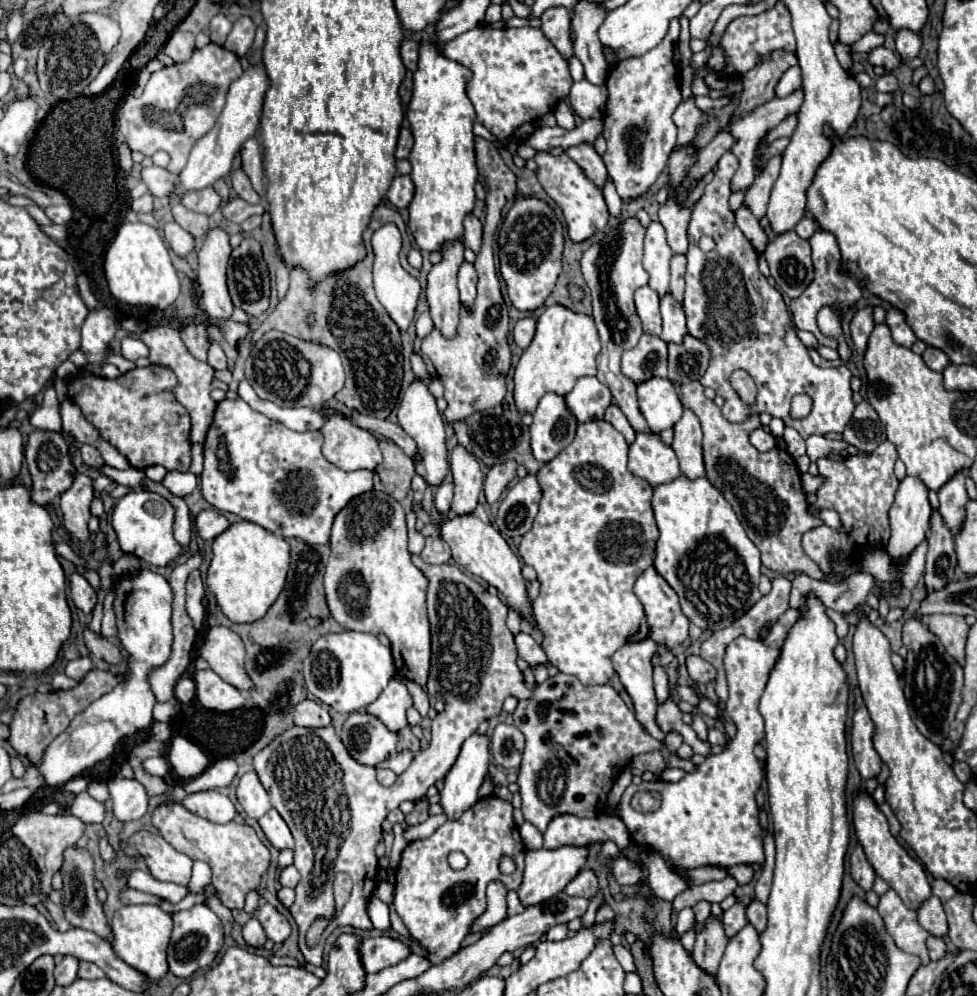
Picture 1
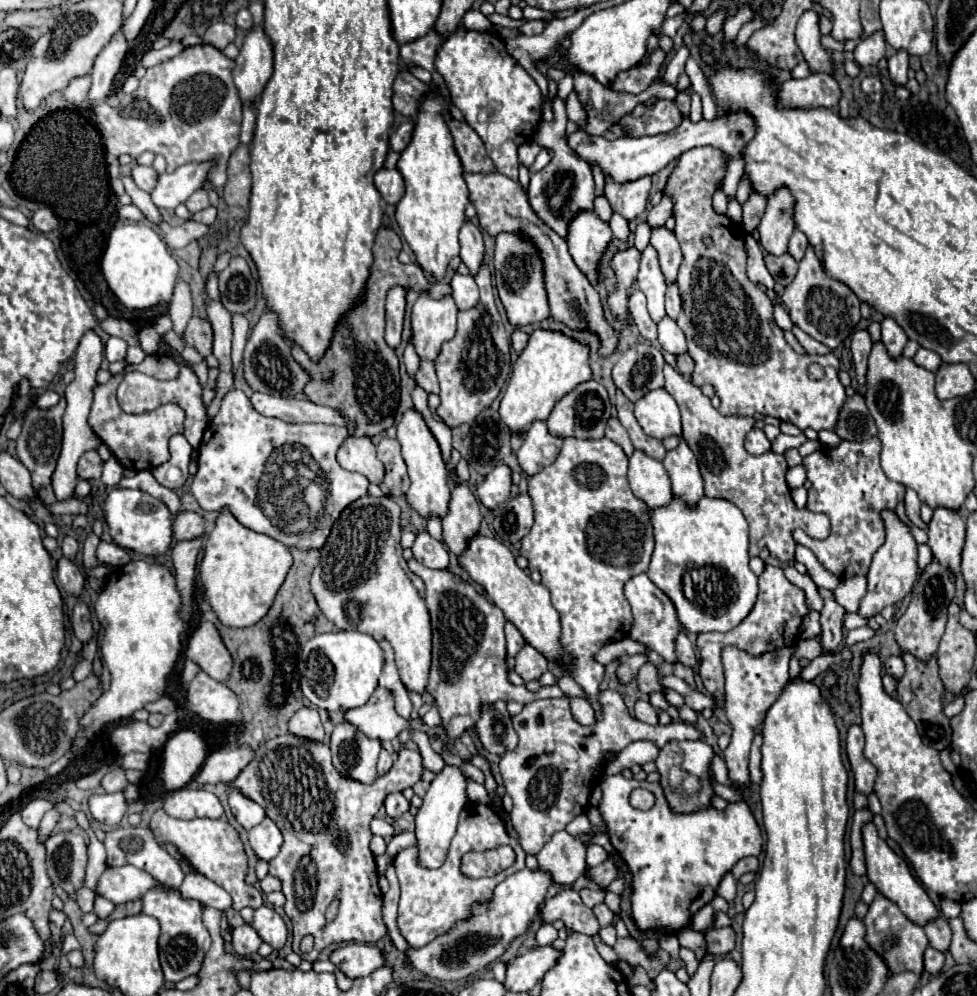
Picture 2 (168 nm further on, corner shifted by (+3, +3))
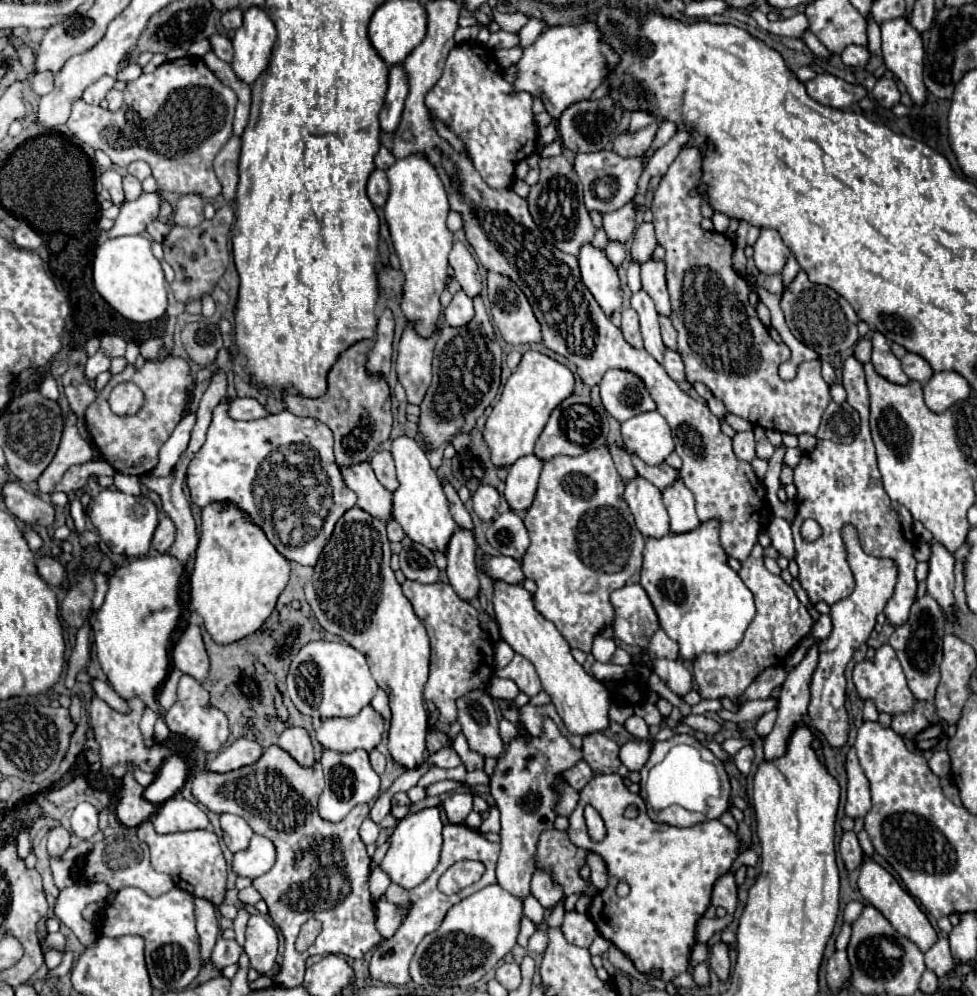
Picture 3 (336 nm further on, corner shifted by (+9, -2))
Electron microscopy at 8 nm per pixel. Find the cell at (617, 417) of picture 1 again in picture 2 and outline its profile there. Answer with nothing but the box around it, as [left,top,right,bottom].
[606,418,634,456]

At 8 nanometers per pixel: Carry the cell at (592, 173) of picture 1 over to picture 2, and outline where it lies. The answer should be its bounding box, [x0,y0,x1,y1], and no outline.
[594,196,612,224]

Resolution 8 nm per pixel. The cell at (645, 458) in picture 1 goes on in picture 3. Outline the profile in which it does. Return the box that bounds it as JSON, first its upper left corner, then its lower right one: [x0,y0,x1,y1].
[624,475,670,537]

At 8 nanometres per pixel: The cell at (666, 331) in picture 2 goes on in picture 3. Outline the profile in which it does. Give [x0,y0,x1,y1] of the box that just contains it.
[662,347,684,381]

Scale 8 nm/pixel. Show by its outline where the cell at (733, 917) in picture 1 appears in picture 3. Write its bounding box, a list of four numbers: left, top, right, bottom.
[706,943,730,979]

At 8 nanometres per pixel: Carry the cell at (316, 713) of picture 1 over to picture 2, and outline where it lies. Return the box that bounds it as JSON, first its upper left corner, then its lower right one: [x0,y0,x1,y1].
[288,708,324,742]

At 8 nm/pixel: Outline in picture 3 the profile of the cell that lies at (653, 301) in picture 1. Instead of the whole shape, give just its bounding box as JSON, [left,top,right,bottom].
[620,307,644,349]

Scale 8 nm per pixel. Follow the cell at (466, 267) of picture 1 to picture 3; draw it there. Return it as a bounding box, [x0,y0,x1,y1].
[444,291,474,327]

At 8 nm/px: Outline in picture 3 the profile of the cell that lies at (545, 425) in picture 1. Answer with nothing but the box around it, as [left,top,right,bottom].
[504,455,544,511]

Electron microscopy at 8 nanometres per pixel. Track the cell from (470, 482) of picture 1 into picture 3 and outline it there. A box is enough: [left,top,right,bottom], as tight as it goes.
[446,527,478,601]

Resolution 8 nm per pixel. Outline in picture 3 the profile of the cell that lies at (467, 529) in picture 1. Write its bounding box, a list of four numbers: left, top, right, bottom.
[492,581,610,735]

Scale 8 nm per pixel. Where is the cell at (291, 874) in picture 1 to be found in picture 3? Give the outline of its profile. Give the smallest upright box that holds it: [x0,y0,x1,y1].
[238,887,262,905]

